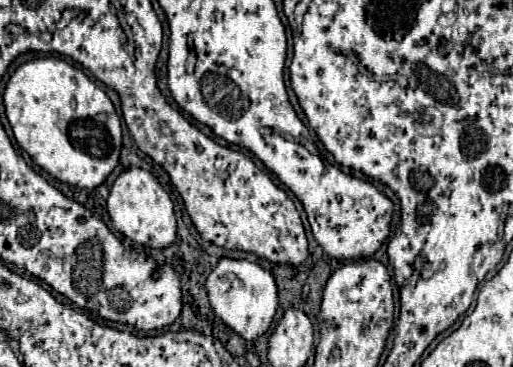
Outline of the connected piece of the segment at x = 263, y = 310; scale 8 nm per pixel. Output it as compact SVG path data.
M221 258L219 264L209 274L205 286L215 314L241 338L255 340L257 336L267 332L279 304L277 284L269 270L245 258Z

